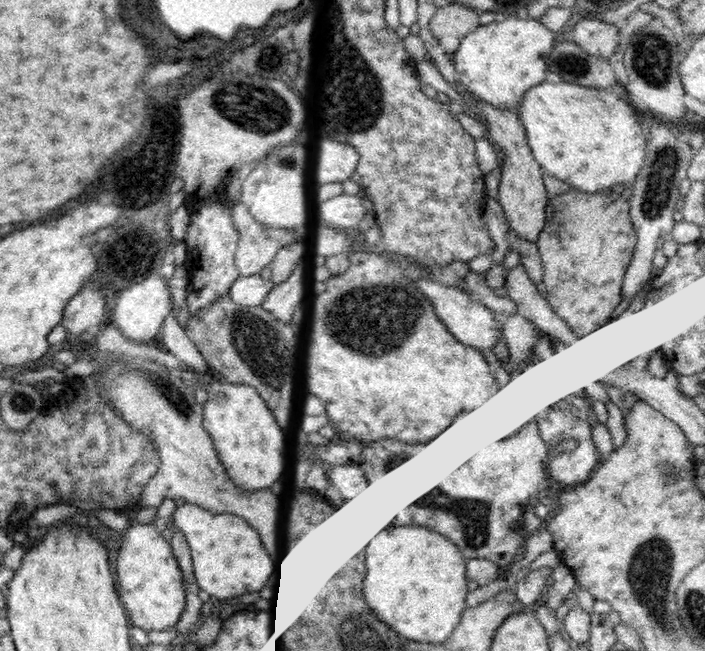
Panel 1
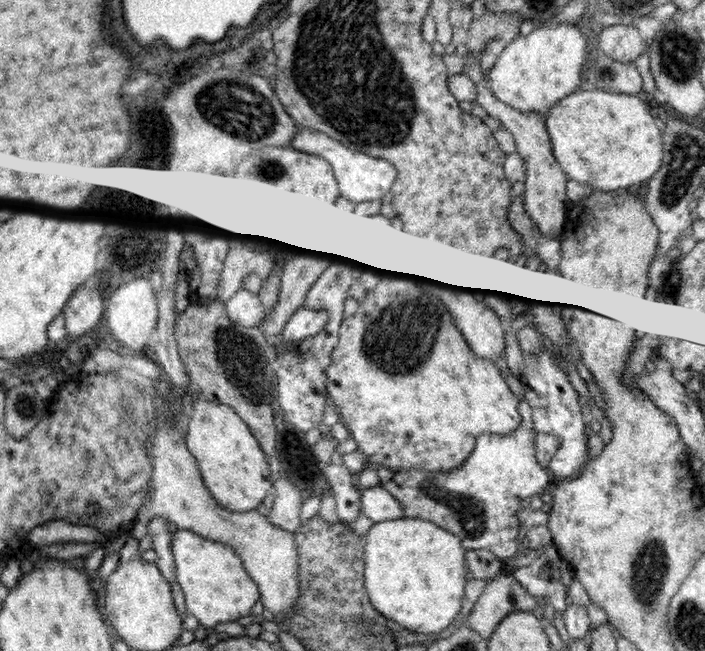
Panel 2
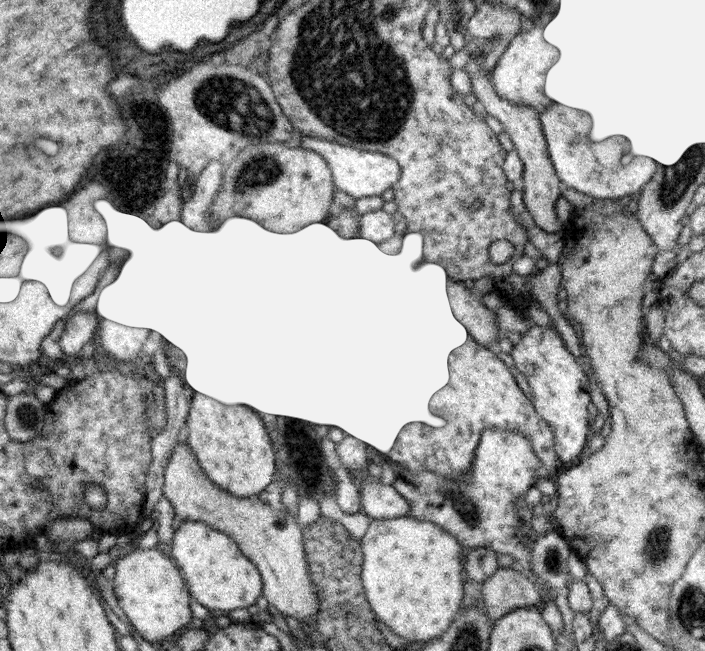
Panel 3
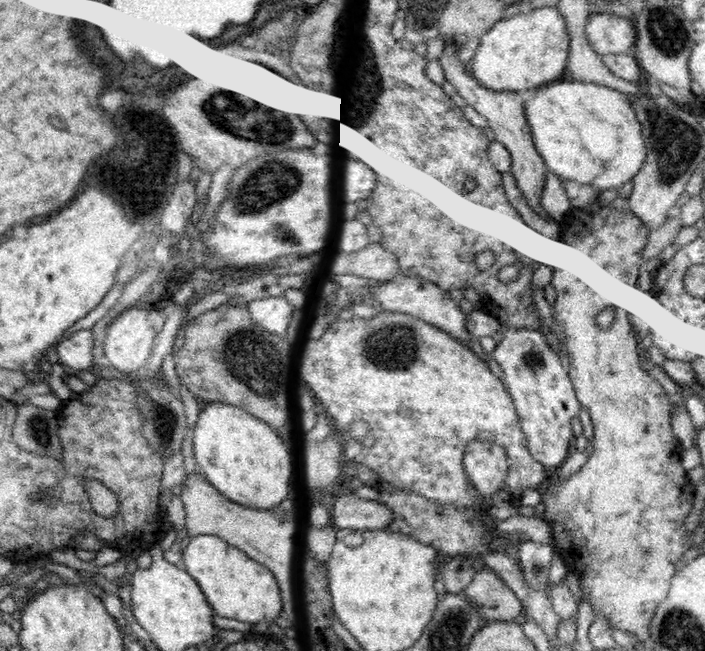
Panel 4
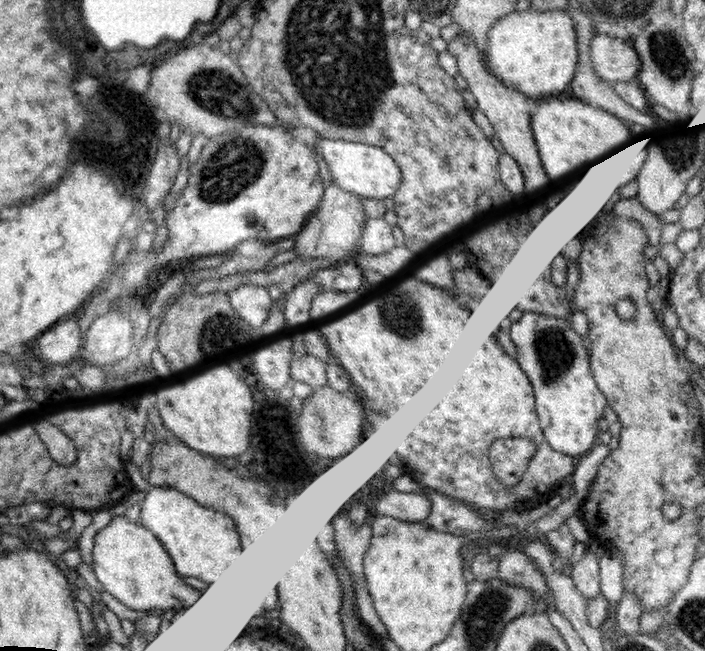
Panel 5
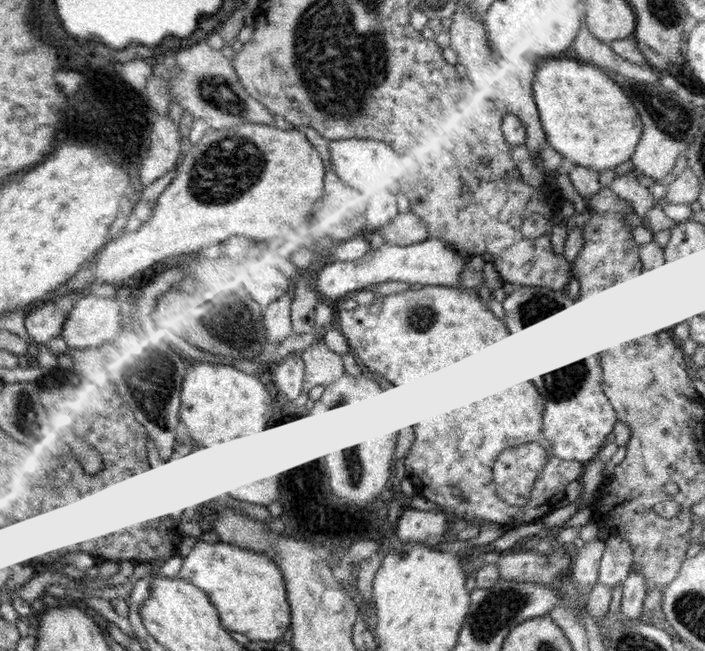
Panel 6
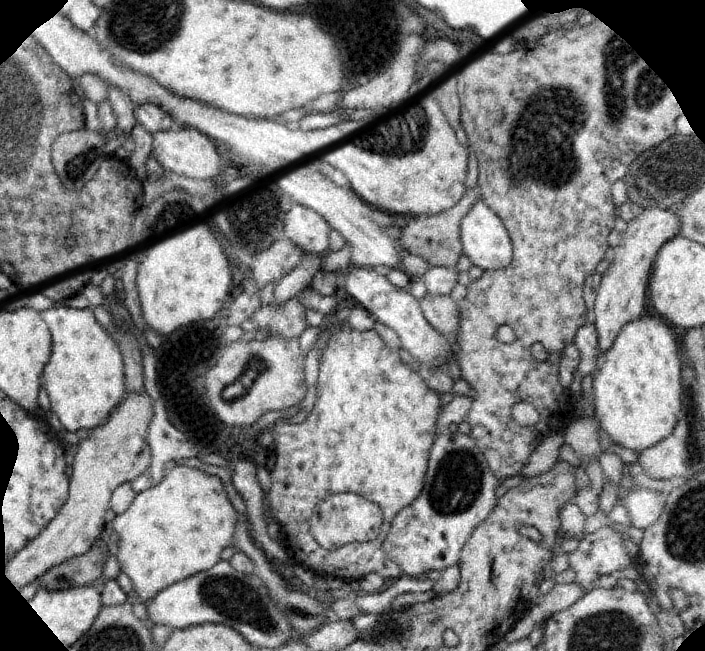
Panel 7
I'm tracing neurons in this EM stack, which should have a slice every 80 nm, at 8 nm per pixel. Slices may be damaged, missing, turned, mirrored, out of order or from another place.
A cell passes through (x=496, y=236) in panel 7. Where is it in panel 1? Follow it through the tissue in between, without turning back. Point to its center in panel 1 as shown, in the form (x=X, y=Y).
(x=326, y=162)

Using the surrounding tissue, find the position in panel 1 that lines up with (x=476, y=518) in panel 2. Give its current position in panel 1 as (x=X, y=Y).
(x=475, y=525)

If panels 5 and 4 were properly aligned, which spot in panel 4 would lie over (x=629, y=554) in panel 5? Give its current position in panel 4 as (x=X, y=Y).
(x=605, y=566)

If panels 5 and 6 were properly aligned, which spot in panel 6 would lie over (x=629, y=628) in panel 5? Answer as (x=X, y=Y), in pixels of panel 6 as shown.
(x=627, y=621)

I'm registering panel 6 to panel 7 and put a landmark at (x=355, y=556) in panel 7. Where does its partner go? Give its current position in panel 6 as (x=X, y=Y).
(x=548, y=484)

